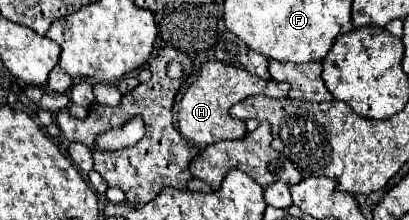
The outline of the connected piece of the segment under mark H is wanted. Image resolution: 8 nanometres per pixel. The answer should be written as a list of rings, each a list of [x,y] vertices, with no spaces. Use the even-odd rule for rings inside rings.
[[[207,61],[199,69],[199,77],[187,87],[187,91],[181,97],[179,111],[177,111],[177,125],[181,135],[187,141],[193,141],[195,147],[207,147],[217,141],[233,141],[241,139],[247,131],[245,125],[237,119],[229,117],[229,109],[243,101],[249,95],[271,95],[271,97],[285,97],[289,91],[289,83],[277,83],[277,81],[263,81],[245,69],[225,65],[221,61]]]

